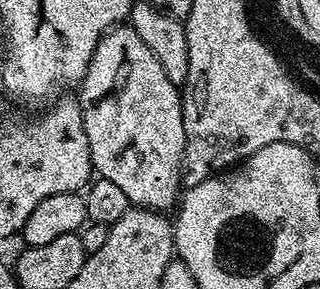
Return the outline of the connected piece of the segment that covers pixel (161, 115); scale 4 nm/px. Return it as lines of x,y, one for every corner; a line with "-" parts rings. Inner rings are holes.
115,26
98,39
77,92
93,171
120,186
131,205
161,213
173,209
180,199
186,145
182,93
136,30

